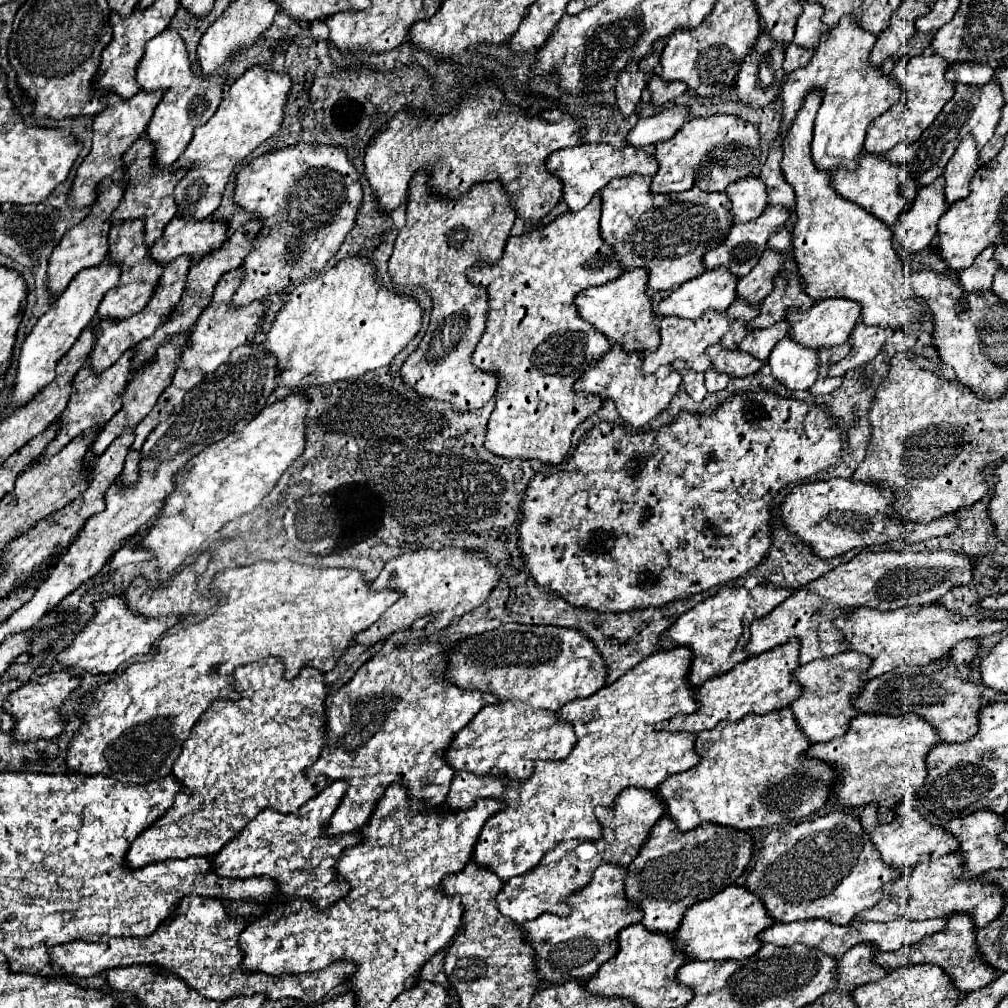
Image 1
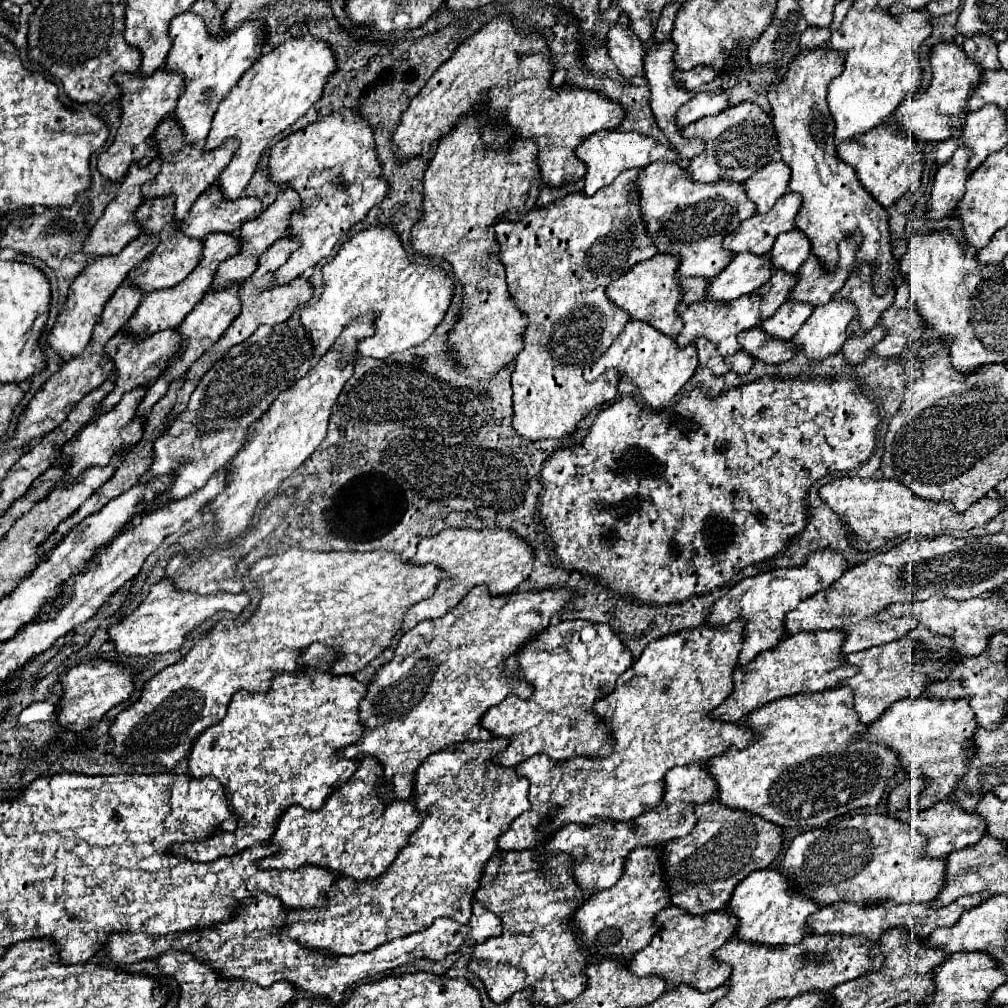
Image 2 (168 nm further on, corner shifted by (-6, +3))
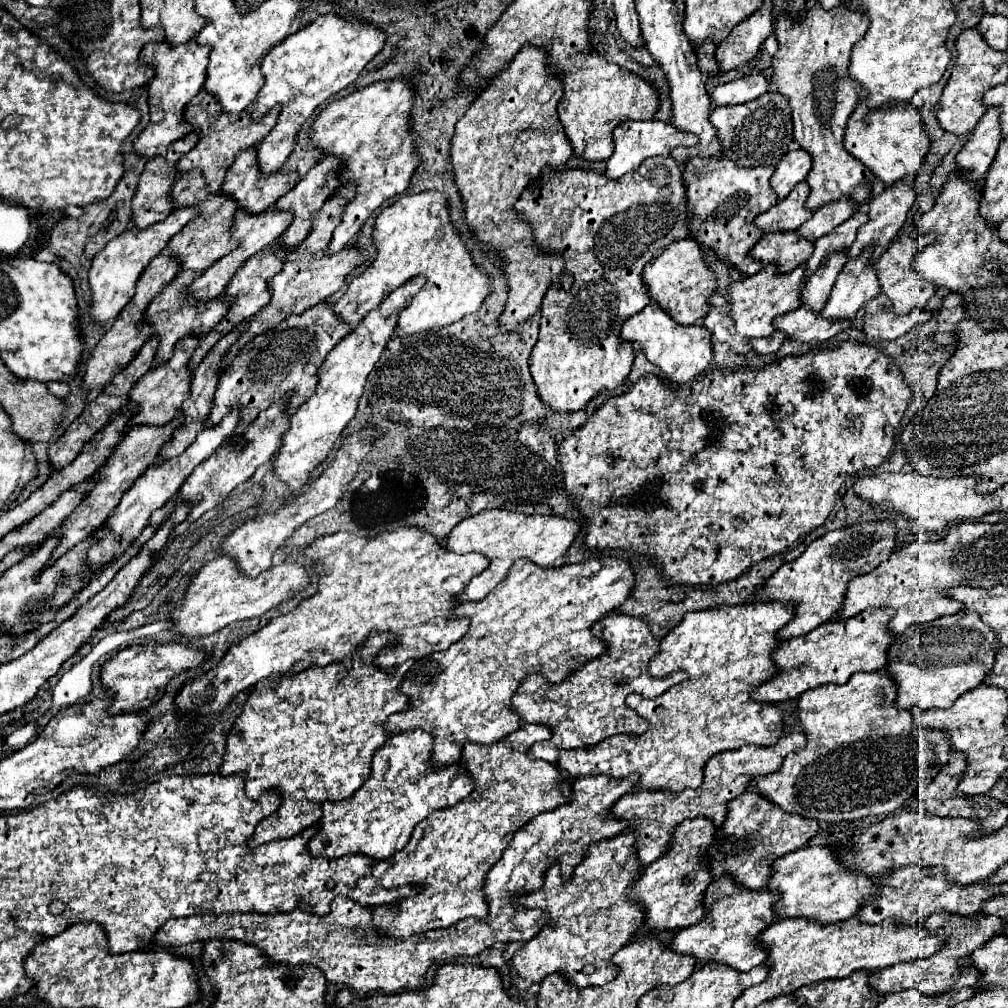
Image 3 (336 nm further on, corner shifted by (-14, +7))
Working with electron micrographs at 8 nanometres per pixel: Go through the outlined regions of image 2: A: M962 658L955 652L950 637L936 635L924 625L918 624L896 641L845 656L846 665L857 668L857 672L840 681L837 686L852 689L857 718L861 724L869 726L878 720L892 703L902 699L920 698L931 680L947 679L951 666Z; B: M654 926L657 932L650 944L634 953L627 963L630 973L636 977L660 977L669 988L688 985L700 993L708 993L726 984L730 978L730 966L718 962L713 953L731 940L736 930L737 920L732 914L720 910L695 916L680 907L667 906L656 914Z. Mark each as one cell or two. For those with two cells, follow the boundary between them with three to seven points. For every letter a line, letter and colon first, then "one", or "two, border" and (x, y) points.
A: one
B: one

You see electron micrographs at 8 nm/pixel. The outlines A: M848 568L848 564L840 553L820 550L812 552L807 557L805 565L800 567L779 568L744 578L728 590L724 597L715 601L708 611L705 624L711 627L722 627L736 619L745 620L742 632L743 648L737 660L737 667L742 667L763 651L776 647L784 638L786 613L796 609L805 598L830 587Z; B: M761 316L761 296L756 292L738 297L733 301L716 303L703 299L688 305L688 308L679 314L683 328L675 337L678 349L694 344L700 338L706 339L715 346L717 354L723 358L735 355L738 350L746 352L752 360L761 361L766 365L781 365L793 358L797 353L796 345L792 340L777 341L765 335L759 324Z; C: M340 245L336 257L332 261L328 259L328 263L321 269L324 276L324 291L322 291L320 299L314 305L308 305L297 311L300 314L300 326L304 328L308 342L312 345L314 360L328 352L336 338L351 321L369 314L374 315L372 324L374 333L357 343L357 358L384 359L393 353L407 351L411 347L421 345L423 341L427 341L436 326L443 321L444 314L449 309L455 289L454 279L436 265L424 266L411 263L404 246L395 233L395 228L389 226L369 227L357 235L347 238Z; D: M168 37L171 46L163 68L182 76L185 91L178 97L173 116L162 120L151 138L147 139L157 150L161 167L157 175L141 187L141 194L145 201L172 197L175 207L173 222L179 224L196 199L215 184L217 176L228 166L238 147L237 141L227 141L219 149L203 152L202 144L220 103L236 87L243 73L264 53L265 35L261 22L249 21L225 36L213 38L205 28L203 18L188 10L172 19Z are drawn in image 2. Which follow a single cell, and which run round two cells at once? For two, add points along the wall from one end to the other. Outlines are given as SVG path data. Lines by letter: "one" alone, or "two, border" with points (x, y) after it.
A: one
B: two, border (755, 327), (747, 328), (736, 337), (740, 349)
C: one
D: two, border (173, 116), (173, 120), (181, 130), (182, 140), (186, 144), (201, 145)

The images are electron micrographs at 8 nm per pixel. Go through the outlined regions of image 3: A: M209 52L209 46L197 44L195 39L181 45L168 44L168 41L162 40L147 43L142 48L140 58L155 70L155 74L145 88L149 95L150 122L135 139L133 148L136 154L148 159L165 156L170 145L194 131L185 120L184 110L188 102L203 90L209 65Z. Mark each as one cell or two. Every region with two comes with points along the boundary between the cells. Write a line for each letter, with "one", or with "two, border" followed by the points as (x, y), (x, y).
A: one

